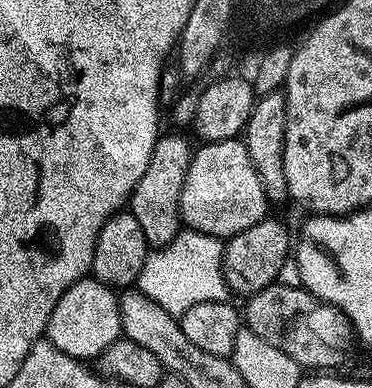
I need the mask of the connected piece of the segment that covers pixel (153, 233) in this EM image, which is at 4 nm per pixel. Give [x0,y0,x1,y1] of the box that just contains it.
[129,135,193,249]

